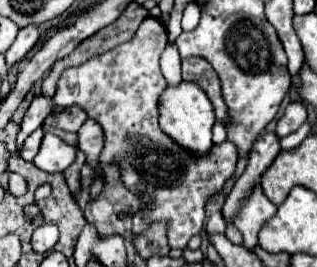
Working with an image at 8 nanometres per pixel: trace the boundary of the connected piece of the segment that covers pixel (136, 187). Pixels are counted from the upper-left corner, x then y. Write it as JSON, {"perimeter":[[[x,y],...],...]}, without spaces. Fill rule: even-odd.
{"perimeter":[[[145,18],[133,40],[91,58],[77,68],[67,68],[57,82],[55,98],[39,94],[32,100],[17,136],[17,146],[21,148],[21,140],[43,124],[53,102],[57,106],[81,106],[87,116],[103,128],[101,162],[119,166],[123,184],[143,200],[145,208],[141,212],[145,224],[165,222],[169,246],[183,250],[189,238],[201,232],[207,200],[219,192],[225,180],[235,172],[237,150],[231,142],[221,142],[215,144],[209,154],[197,156],[179,146],[159,128],[157,104],[161,90],[167,86],[159,70],[159,58],[165,46],[167,32],[163,22],[157,18]]]}

